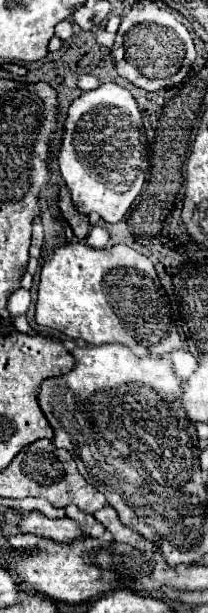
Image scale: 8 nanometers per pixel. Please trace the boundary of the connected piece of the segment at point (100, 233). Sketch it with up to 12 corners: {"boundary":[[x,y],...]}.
{"boundary":[[91,228],[83,242],[103,248],[109,242],[105,228]]}

